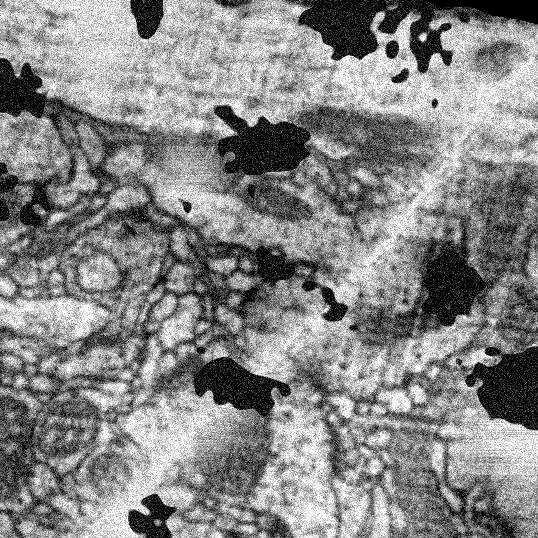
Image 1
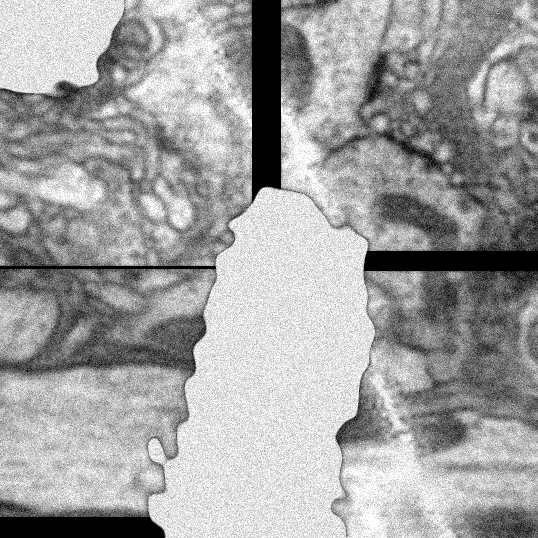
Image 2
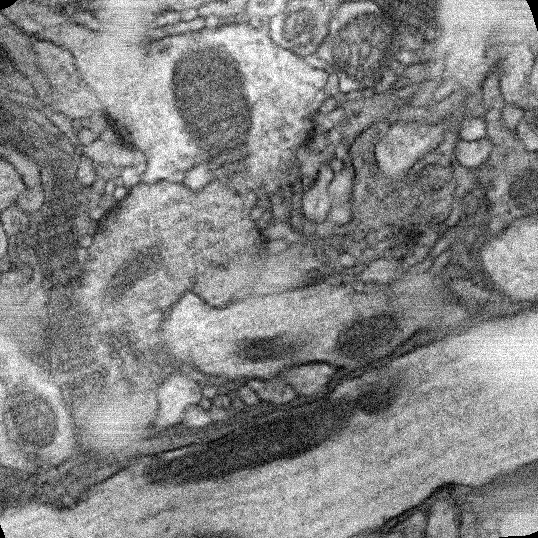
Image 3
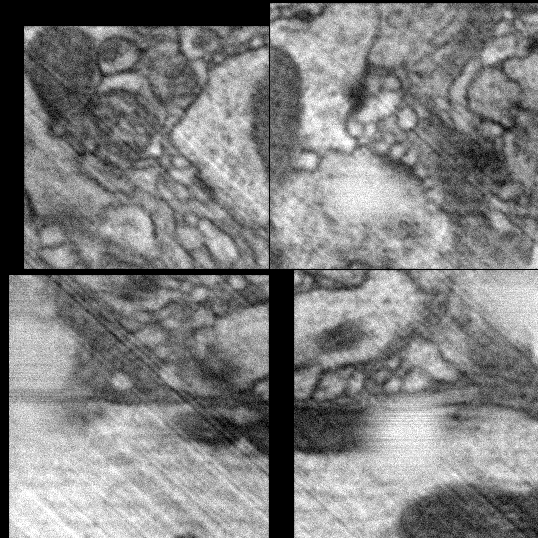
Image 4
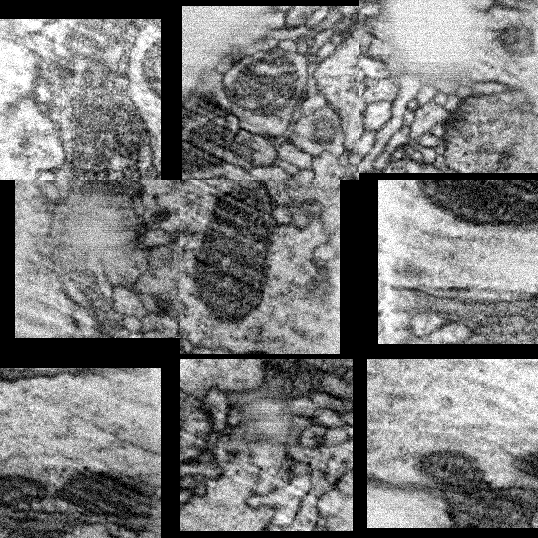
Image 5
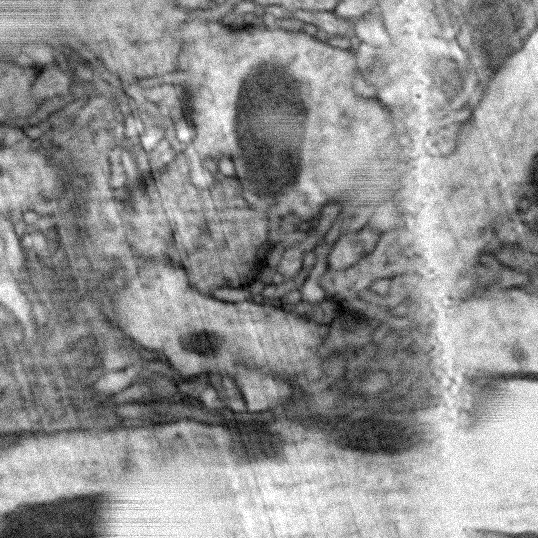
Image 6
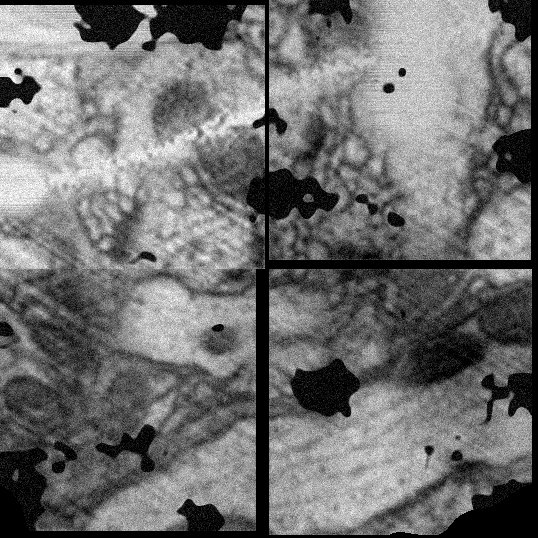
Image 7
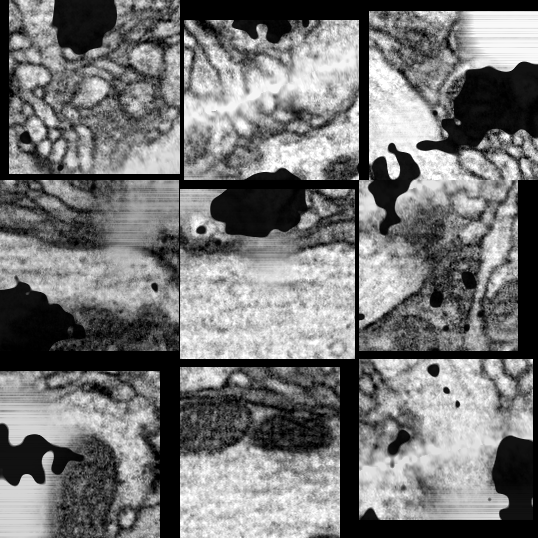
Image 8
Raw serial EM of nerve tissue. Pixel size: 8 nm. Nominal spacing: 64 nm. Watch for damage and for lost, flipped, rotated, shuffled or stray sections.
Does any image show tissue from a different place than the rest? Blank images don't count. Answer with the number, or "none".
none

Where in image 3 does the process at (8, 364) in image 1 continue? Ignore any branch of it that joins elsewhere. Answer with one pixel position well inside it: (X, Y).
(419, 72)

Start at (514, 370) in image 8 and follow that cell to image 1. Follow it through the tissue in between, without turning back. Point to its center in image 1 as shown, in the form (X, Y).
(162, 308)

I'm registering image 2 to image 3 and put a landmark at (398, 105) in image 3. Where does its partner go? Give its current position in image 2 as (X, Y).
(67, 148)

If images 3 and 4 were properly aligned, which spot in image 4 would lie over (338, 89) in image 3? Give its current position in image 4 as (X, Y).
(163, 151)

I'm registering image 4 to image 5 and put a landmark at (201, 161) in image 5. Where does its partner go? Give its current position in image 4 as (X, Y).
(67, 39)

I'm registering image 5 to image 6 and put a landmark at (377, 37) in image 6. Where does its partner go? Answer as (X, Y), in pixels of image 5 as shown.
(322, 161)

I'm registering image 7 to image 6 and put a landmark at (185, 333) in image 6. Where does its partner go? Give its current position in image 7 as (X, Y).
(208, 337)

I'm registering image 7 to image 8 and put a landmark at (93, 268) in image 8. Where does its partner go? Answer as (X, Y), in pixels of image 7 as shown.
(156, 500)

